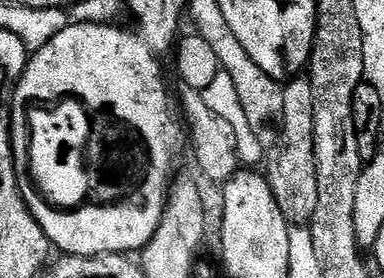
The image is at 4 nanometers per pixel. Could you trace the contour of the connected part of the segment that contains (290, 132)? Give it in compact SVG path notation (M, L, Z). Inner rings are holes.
M298 76L283 87L283 112L278 128L279 139L275 146L266 152L266 177L277 208L288 222L304 222L311 219L318 203L317 166L314 152L313 126L316 119L315 92L307 77Z

